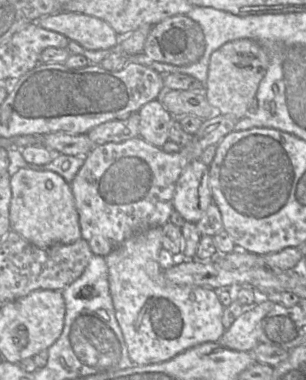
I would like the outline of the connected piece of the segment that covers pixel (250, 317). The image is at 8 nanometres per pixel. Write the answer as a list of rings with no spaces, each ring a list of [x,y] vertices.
[[[267,300],[243,312],[218,343],[231,350],[252,352],[259,344],[259,323],[274,306],[274,302]]]

